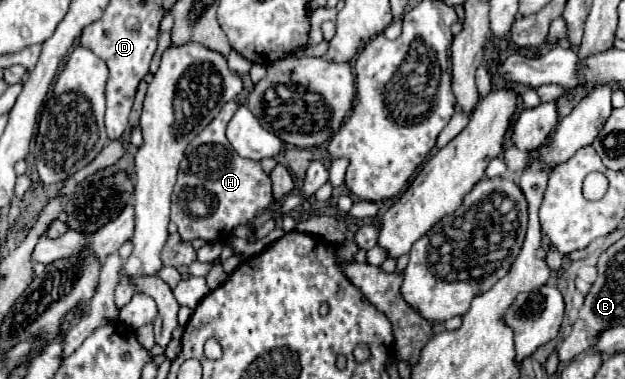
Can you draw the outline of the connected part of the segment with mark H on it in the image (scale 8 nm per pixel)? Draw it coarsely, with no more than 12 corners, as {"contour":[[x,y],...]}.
{"contour":[[237,109],[185,149],[171,221],[185,241],[221,241],[273,203],[261,163],[225,137]]}

